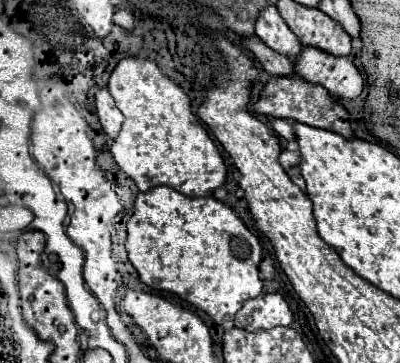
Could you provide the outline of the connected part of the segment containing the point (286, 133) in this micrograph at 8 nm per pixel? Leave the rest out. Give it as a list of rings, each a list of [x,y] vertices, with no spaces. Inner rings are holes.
[[[272,119],[272,129],[274,129],[280,137],[284,137],[286,141],[294,141],[294,139],[296,139],[294,129],[292,129],[292,125],[290,125],[286,119]]]

